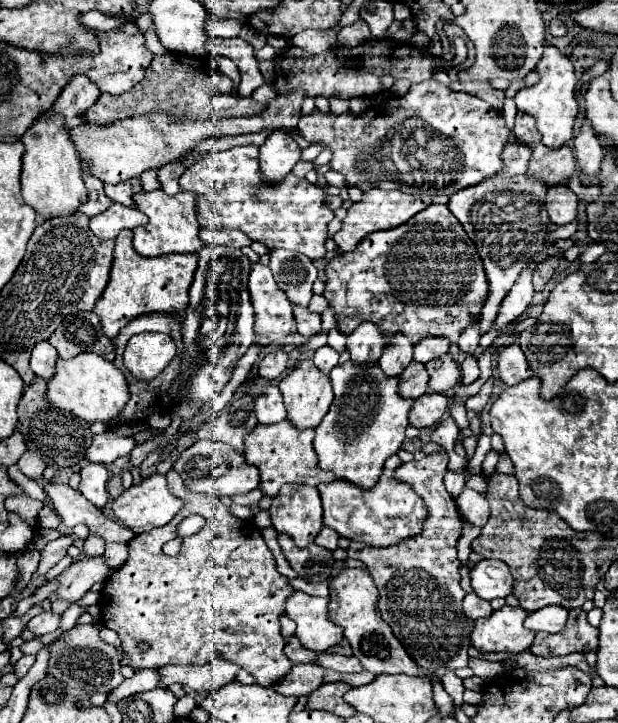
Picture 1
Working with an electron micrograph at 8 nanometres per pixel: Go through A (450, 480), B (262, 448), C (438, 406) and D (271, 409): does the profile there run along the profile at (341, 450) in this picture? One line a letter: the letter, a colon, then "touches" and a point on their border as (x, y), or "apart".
A: apart
B: touches (317, 457)
C: touches (409, 412)
D: apart

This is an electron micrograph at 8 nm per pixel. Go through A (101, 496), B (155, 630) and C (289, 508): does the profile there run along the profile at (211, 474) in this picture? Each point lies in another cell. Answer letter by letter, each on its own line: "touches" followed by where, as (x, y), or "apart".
A: apart
B: touches (189, 489)
C: apart

